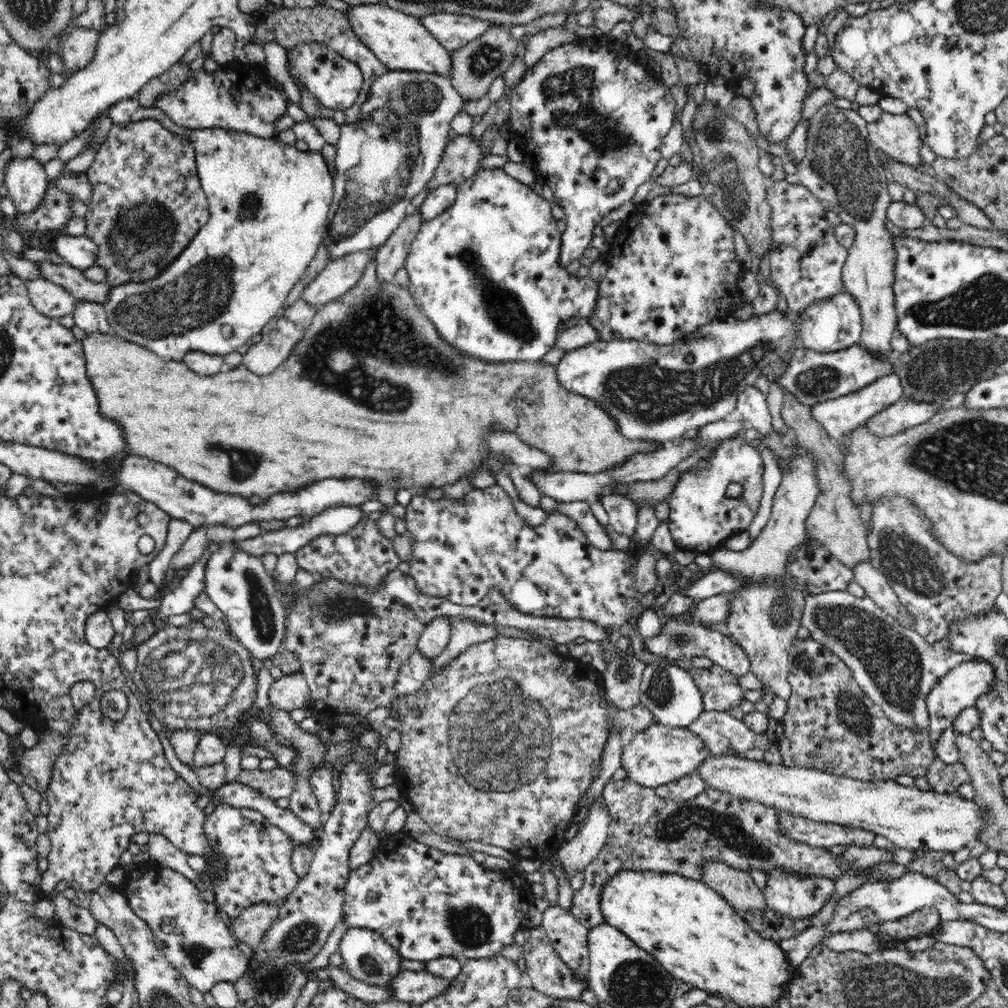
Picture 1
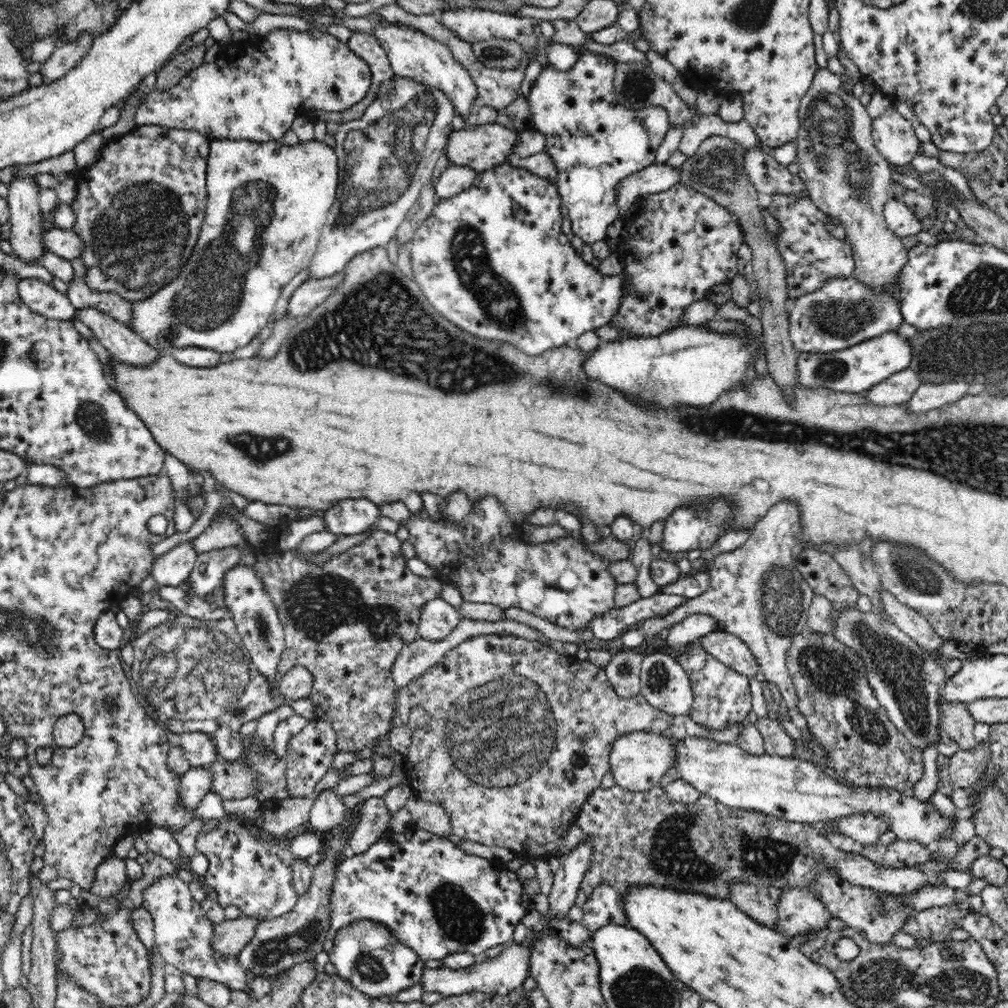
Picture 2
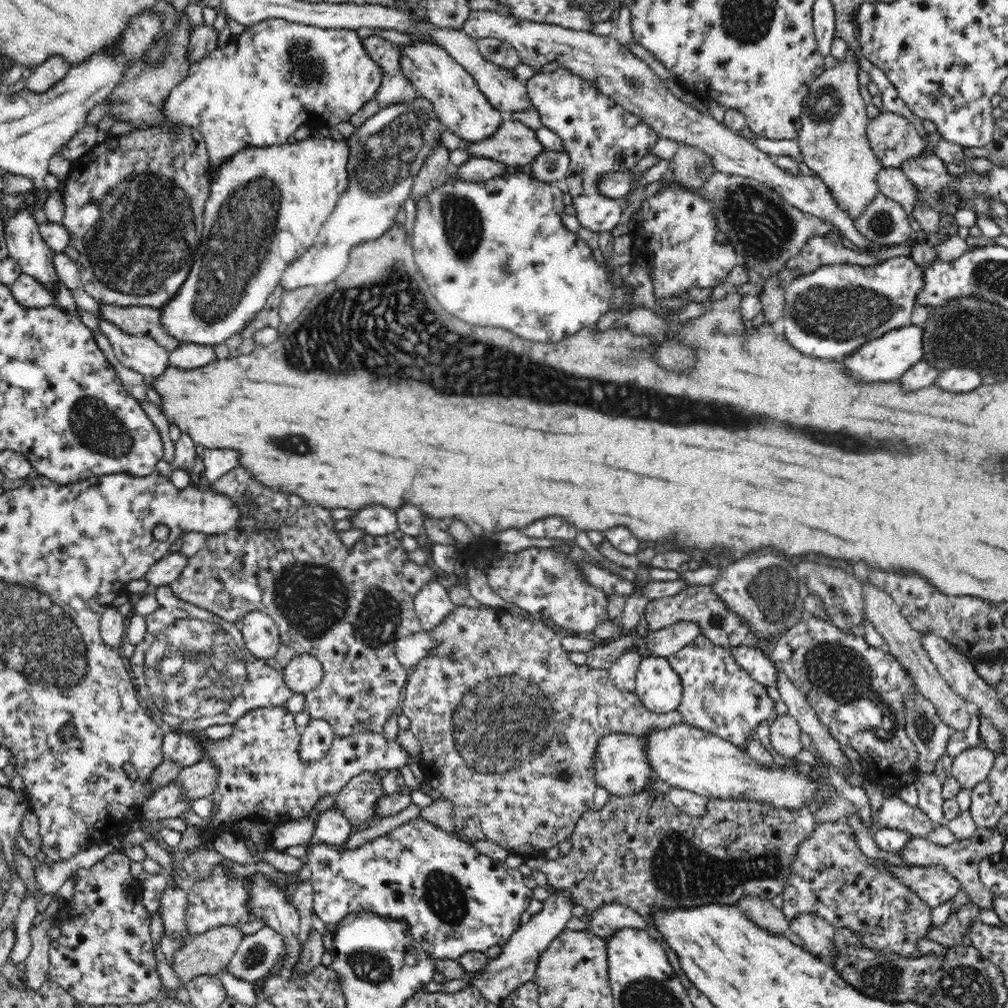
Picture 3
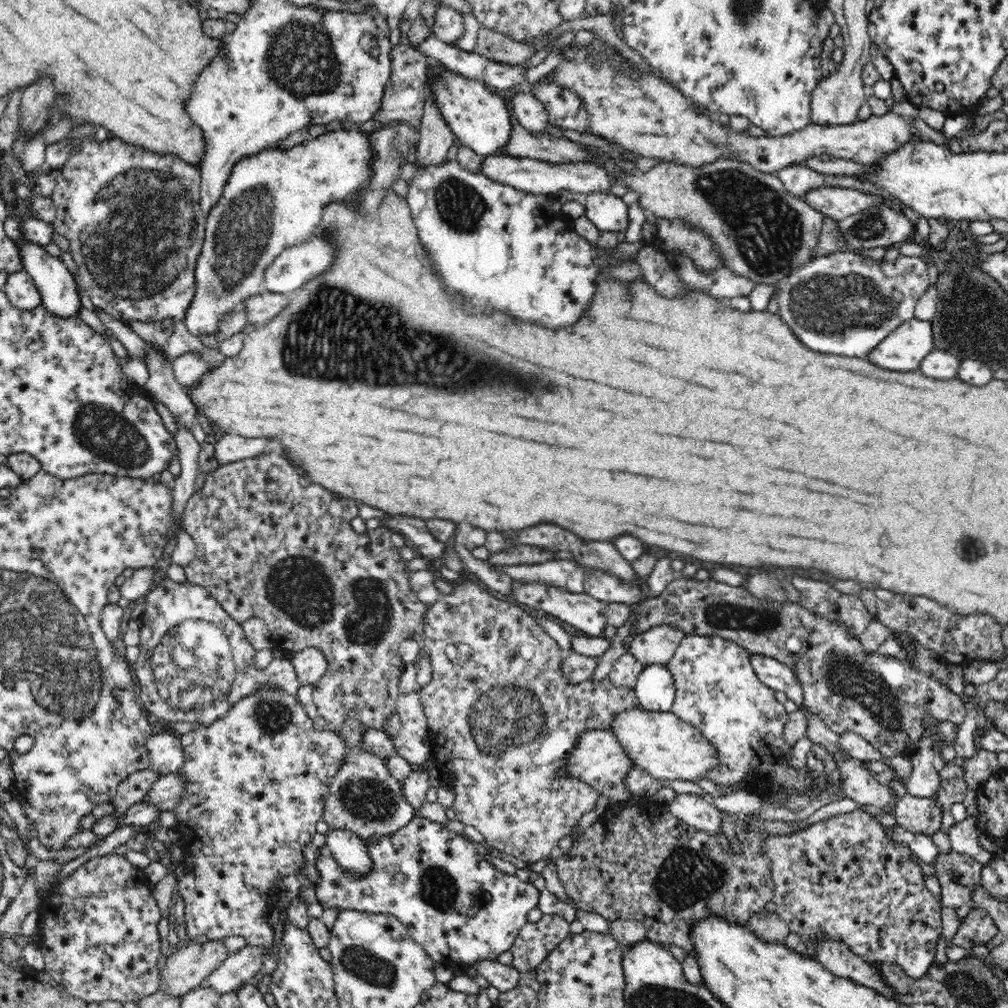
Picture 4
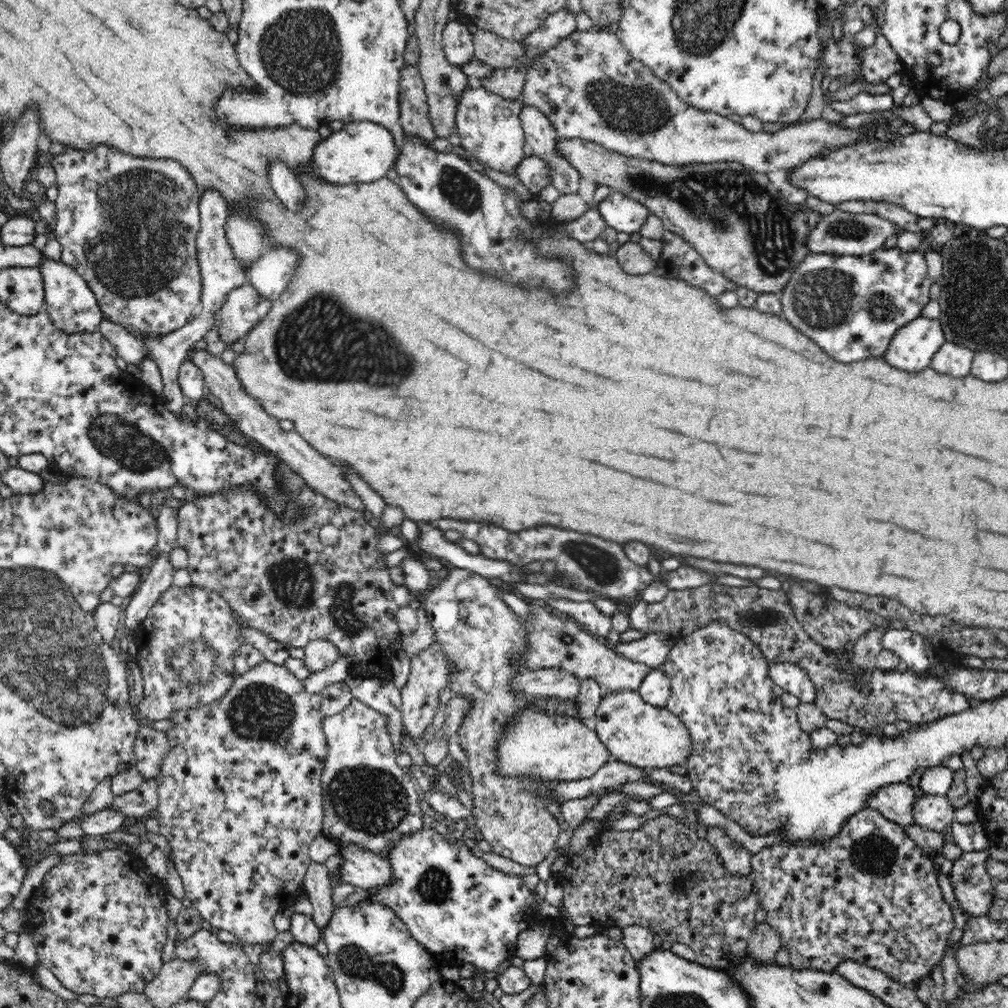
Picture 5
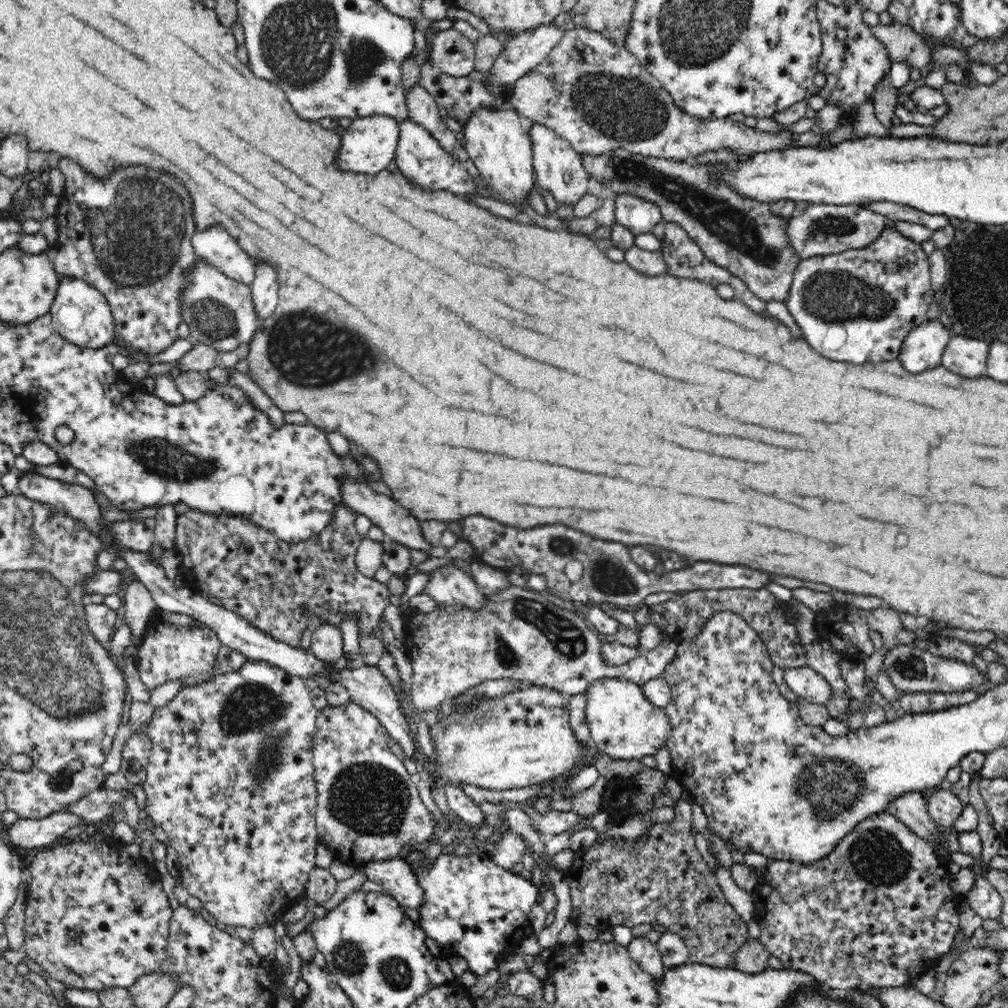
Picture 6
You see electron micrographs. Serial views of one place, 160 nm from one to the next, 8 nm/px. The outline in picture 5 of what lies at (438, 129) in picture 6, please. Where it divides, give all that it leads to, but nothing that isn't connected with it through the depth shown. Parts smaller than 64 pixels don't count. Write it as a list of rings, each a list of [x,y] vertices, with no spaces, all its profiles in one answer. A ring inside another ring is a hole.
[[[406,63],[400,69],[398,92],[400,125],[406,135],[414,135],[425,141],[436,138],[436,135],[429,118],[424,84],[418,65]]]

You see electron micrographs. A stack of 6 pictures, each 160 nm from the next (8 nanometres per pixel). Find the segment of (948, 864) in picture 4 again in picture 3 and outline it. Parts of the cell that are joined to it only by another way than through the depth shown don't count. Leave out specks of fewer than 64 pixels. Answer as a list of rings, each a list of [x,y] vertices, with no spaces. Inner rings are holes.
[[[876,860],[873,864],[878,871],[888,871],[904,883],[931,909],[955,897],[961,889],[961,882],[940,866],[895,865],[882,860]]]

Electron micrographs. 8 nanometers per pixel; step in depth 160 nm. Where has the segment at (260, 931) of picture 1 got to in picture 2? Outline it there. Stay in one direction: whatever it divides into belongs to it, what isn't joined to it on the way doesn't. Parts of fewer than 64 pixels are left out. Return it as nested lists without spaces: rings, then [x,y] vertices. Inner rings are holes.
[[[241,913],[236,919],[224,920],[217,924],[214,936],[211,938],[211,947],[220,954],[237,954],[254,938],[256,927],[260,920],[253,916]]]

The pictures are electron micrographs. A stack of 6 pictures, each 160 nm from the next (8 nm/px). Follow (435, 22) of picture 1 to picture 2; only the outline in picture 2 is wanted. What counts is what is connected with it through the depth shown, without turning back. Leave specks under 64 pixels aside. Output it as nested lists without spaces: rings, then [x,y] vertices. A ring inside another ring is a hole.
[[[471,8],[454,9],[439,13],[438,21],[452,31],[456,37],[472,44],[481,40],[492,38],[506,38],[515,40],[520,44],[526,55],[532,57],[535,47],[543,51],[543,41],[550,41],[551,36],[556,32],[555,26],[548,20],[532,17],[518,17],[516,15],[500,14],[488,10],[478,10]]]

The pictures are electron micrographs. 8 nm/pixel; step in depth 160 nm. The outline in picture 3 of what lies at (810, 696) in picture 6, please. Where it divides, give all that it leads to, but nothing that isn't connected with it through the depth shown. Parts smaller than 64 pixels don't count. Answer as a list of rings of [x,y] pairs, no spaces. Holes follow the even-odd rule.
[[[730,646],[732,658],[755,682],[765,686],[776,686],[777,667],[762,650],[754,646]]]

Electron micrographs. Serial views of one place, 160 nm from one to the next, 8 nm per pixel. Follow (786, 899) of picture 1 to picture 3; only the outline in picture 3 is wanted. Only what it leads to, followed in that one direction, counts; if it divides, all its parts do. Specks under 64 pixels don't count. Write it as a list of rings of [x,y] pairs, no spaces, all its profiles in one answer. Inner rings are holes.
[[[800,912],[796,918],[788,920],[789,932],[794,932],[804,940],[804,948],[821,957],[828,964],[832,963],[834,952],[835,926],[815,912]]]

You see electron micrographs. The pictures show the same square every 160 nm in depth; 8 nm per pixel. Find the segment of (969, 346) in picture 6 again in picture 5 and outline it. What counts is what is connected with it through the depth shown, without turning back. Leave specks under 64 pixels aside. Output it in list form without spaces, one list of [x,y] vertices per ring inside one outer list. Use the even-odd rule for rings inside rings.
[[[944,342],[934,354],[930,367],[940,374],[963,377],[970,375],[972,356],[974,356],[972,349],[952,342]]]

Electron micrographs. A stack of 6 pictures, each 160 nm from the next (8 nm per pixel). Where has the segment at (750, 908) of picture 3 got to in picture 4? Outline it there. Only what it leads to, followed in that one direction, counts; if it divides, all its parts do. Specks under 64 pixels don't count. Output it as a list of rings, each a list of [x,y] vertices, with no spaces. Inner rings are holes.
[[[764,907],[748,918],[748,926],[758,938],[772,943],[785,942],[786,936],[791,932],[788,923],[778,913],[767,911]]]

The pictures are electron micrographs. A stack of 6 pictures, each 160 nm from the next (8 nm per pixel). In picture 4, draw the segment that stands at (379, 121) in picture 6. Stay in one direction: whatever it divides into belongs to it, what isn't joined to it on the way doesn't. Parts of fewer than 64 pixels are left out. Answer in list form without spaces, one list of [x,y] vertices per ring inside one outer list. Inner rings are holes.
[[[339,129],[315,138],[306,137],[302,144],[290,148],[264,149],[242,157],[232,168],[228,186],[216,204],[206,213],[203,245],[194,270],[194,298],[184,312],[182,321],[190,334],[201,337],[213,335],[220,322],[231,312],[241,309],[248,297],[266,291],[264,273],[273,260],[289,246],[308,242],[320,228],[322,210],[332,202],[345,198],[364,187],[372,176],[372,147],[368,133]]]

